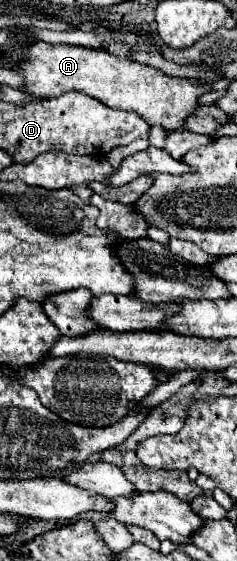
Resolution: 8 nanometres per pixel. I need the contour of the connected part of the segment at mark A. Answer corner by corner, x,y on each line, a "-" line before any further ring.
35,42
29,48
27,60
17,70
25,76
25,92
31,92
39,98
55,98
69,90
85,92
103,104
109,104
109,108
137,112
149,126
163,126
165,130
183,128
183,120
197,106
197,96
207,92
203,86
193,86
185,78
171,78
147,64
121,60
105,50
69,44

